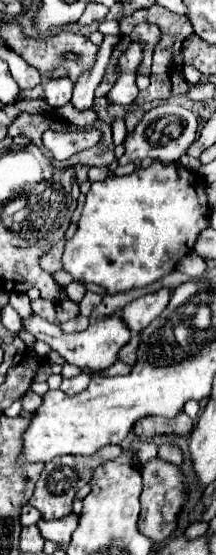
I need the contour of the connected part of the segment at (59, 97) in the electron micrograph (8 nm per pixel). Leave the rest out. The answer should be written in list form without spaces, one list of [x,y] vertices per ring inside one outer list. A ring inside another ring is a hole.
[[[57,78],[57,80],[45,80],[33,89],[21,90],[19,100],[41,98],[53,110],[57,110],[71,100],[71,94],[73,94],[73,82],[65,78]]]

